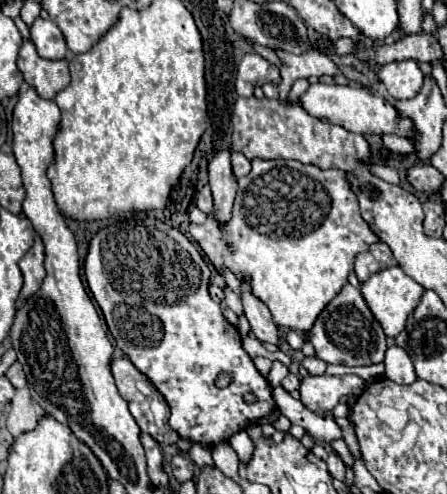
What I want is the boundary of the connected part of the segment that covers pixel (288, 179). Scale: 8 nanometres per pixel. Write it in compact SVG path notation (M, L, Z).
M253 160L251 172L239 178L231 220L217 224L213 212L209 212L203 224L191 222L189 232L217 272L231 270L239 280L245 280L253 296L271 310L275 324L295 332L309 332L313 328L323 308L347 284L355 256L379 242L375 232L361 218L357 196L349 188L345 172L339 168L323 170L313 164L301 164L299 160Z

